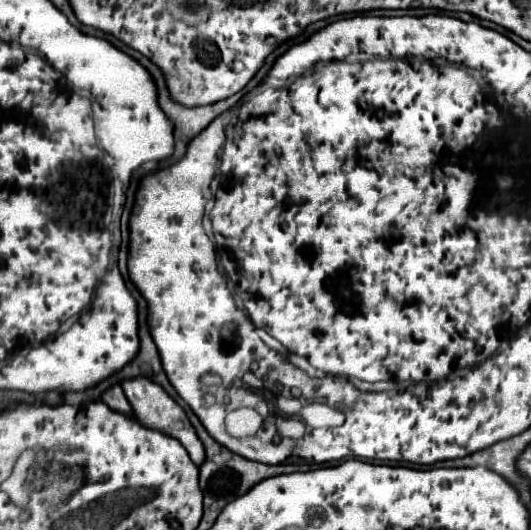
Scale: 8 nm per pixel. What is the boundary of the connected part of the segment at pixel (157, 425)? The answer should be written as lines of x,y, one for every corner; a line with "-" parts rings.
134,378
134,380
122,382
122,388
124,388
126,398
130,400
130,406
132,406
132,410
134,410
134,418
136,418
142,426
152,428
152,430
158,430
158,432
162,432
162,434
166,434
166,436
170,436
170,438
176,438
176,440
186,448
186,452
190,454
192,462
194,462
196,466
202,466
202,442
200,442
194,426
190,424
186,412
184,412
158,384
146,380
146,378

